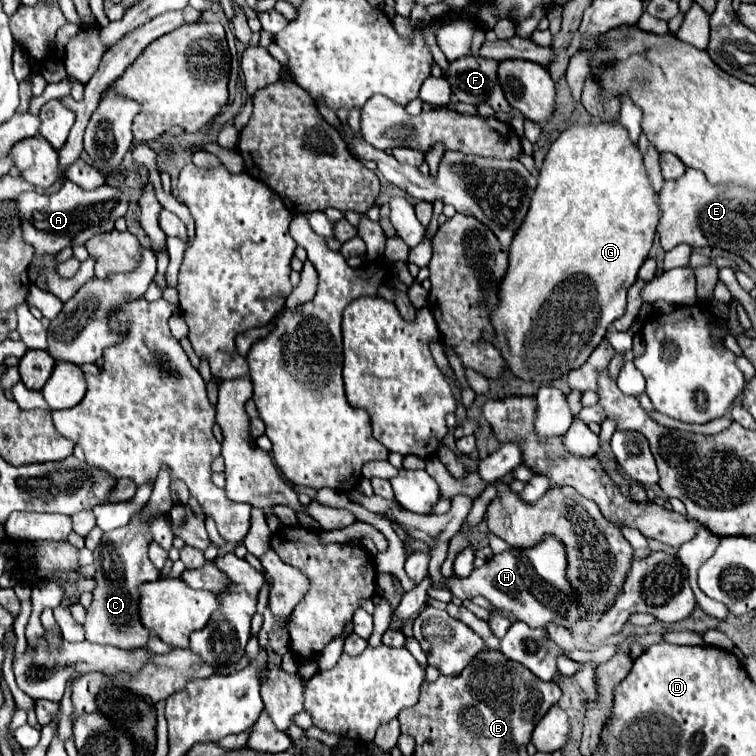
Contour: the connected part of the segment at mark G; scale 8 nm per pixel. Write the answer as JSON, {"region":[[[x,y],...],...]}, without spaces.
{"region":[[[575,124],[575,126],[571,126],[571,128],[567,128],[565,132],[559,134],[559,138],[551,144],[551,148],[545,156],[543,168],[541,168],[539,178],[537,178],[535,194],[531,198],[531,208],[529,208],[525,220],[521,222],[519,232],[513,236],[513,242],[509,246],[509,266],[507,266],[507,272],[501,280],[501,292],[499,292],[497,308],[491,312],[491,322],[493,322],[495,334],[489,336],[485,332],[485,340],[491,342],[503,354],[503,360],[505,360],[505,364],[511,370],[513,376],[517,376],[521,380],[527,380],[527,382],[531,380],[531,382],[537,382],[537,384],[545,384],[545,382],[557,380],[557,378],[569,374],[571,370],[579,368],[581,364],[585,364],[585,360],[589,358],[593,348],[597,348],[597,344],[603,340],[611,322],[623,316],[627,290],[637,280],[637,272],[639,272],[641,264],[645,262],[645,258],[647,258],[647,254],[653,246],[657,222],[659,222],[657,194],[649,188],[649,180],[647,180],[645,168],[641,164],[641,152],[629,140],[629,136],[627,136],[627,132],[621,124],[597,124],[597,126]]]}

